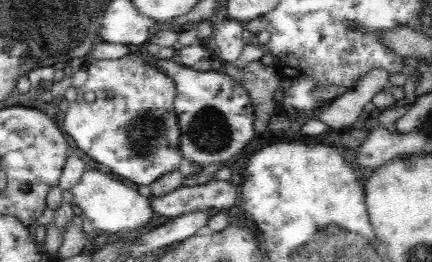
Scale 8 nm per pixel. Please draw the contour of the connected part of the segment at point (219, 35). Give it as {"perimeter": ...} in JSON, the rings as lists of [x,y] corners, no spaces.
{"perimeter":[[[226,18],[213,26],[213,42],[217,45],[217,55],[224,63],[234,63],[246,45],[243,42],[243,24],[238,20]]]}

